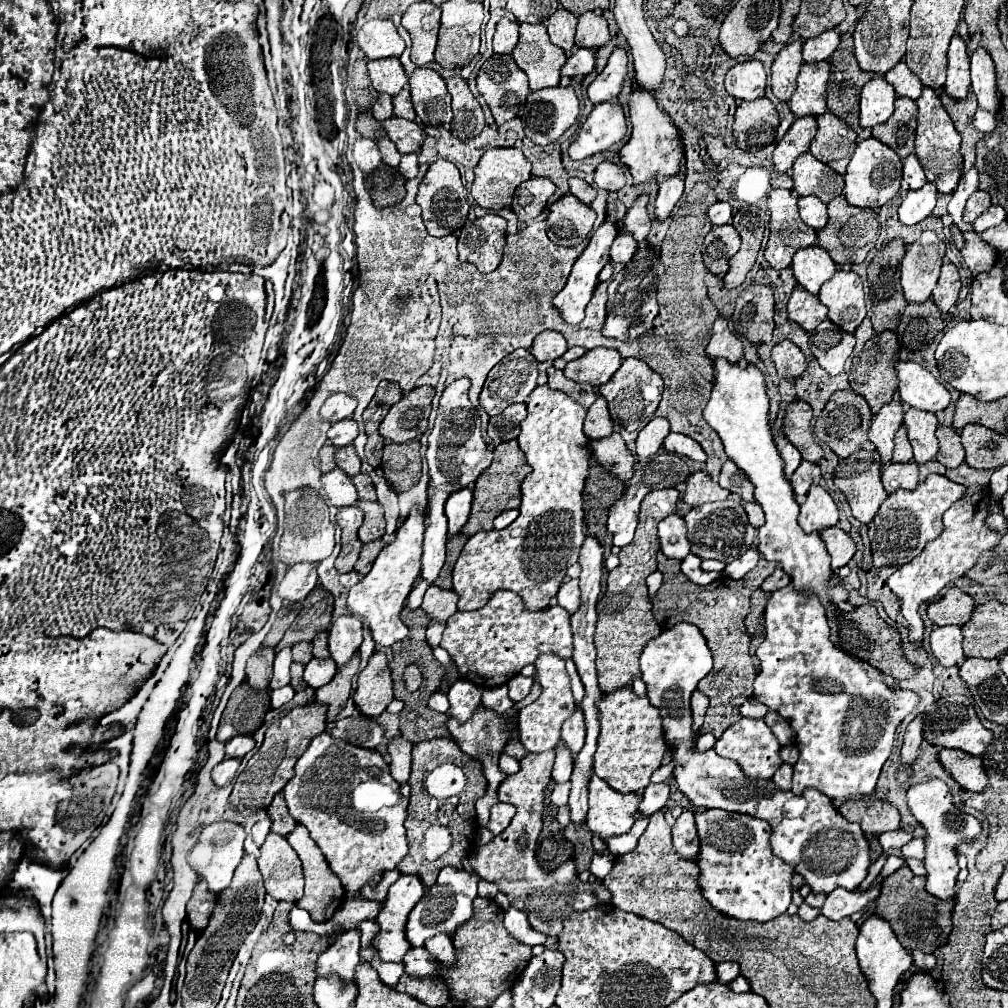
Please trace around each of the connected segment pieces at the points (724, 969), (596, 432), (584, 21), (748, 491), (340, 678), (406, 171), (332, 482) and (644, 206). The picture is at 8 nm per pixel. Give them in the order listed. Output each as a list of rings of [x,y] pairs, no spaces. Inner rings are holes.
[[[722,962],[716,964],[716,974],[718,974],[718,982],[730,984],[734,978],[740,976],[740,966],[736,962]]]
[[[598,396],[598,400],[588,408],[588,414],[584,420],[584,434],[590,440],[606,438],[612,434],[612,418],[608,414],[608,406],[602,396]]]
[[[584,12],[578,16],[578,28],[576,28],[576,46],[578,48],[590,48],[598,50],[610,40],[608,22],[598,12]]]
[[[724,462],[722,470],[720,470],[720,486],[738,494],[740,498],[744,500],[754,500],[754,494],[752,494],[752,486],[750,482],[746,482],[746,476],[732,464],[732,462]]]
[[[354,654],[354,658],[342,670],[336,672],[330,684],[316,690],[316,702],[328,704],[328,710],[326,710],[328,724],[334,722],[336,716],[346,706],[346,700],[350,698],[350,690],[352,690],[352,676],[358,672],[358,664],[360,664],[360,656]]]
[[[406,154],[406,156],[402,156],[398,170],[400,170],[400,174],[402,174],[406,180],[414,178],[414,176],[418,174],[418,156],[416,156],[416,154]]]
[[[332,470],[322,474],[320,478],[322,482],[322,492],[328,498],[330,504],[334,506],[352,506],[356,504],[356,490],[354,484],[350,480],[350,476],[346,476],[342,470]]]
[[[640,194],[632,208],[628,210],[626,214],[626,222],[624,222],[624,230],[626,232],[632,232],[634,238],[638,238],[638,242],[642,242],[648,232],[650,232],[650,226],[652,226],[652,218],[648,214],[648,194]]]

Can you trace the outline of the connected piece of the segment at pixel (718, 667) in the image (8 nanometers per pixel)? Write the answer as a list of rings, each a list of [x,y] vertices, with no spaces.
[[[658,552],[658,570],[664,574],[664,582],[652,602],[654,618],[660,622],[664,630],[678,622],[690,622],[698,626],[706,636],[708,648],[712,650],[714,658],[712,672],[698,682],[698,690],[704,692],[710,700],[700,732],[712,732],[716,738],[720,738],[728,726],[732,726],[742,718],[740,706],[752,696],[752,680],[756,676],[756,668],[750,658],[750,636],[746,634],[744,618],[750,610],[750,594],[762,586],[762,582],[774,572],[776,566],[778,566],[776,562],[760,558],[756,568],[750,570],[740,580],[728,578],[728,582],[714,580],[706,586],[698,586],[680,572],[678,560],[670,560],[662,552]]]

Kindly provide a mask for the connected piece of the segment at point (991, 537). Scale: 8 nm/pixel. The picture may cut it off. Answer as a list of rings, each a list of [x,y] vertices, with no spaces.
[[[970,486],[966,490],[966,498],[962,498],[960,502],[950,506],[950,510],[946,510],[942,536],[928,542],[920,556],[916,556],[908,564],[900,566],[888,578],[890,590],[902,600],[900,612],[908,622],[912,642],[920,642],[924,636],[924,624],[918,616],[918,606],[926,600],[932,600],[948,582],[960,578],[966,570],[970,570],[976,564],[980,554],[984,554],[986,550],[992,550],[1000,542],[1000,534],[992,532],[984,524],[984,520],[988,516],[988,504],[990,504],[988,488],[986,486]]]

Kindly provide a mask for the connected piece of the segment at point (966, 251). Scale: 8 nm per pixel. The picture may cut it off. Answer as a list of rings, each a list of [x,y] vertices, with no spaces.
[[[964,232],[966,246],[962,248],[962,258],[976,276],[982,270],[990,270],[990,264],[996,262],[998,250],[992,248],[988,242],[984,242],[976,232]]]

